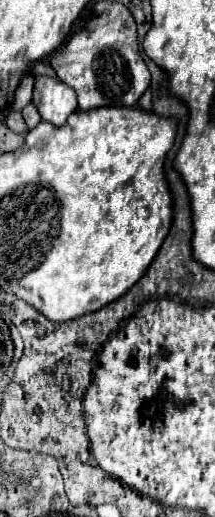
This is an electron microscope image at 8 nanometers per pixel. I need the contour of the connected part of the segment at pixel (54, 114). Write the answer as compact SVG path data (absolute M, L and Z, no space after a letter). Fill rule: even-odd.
M37 76L33 90L33 104L37 106L41 118L55 126L65 124L71 112L77 110L77 94L65 82L49 76Z

